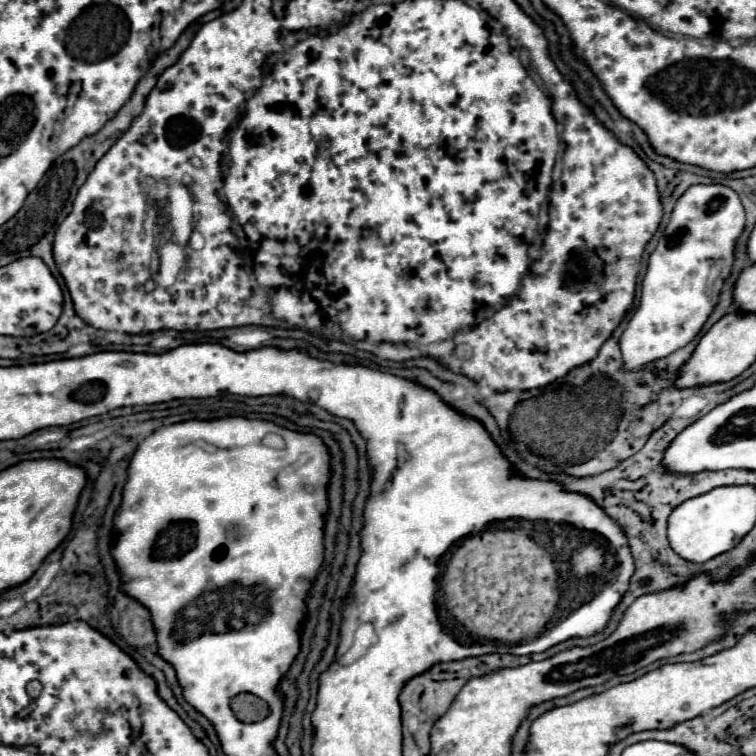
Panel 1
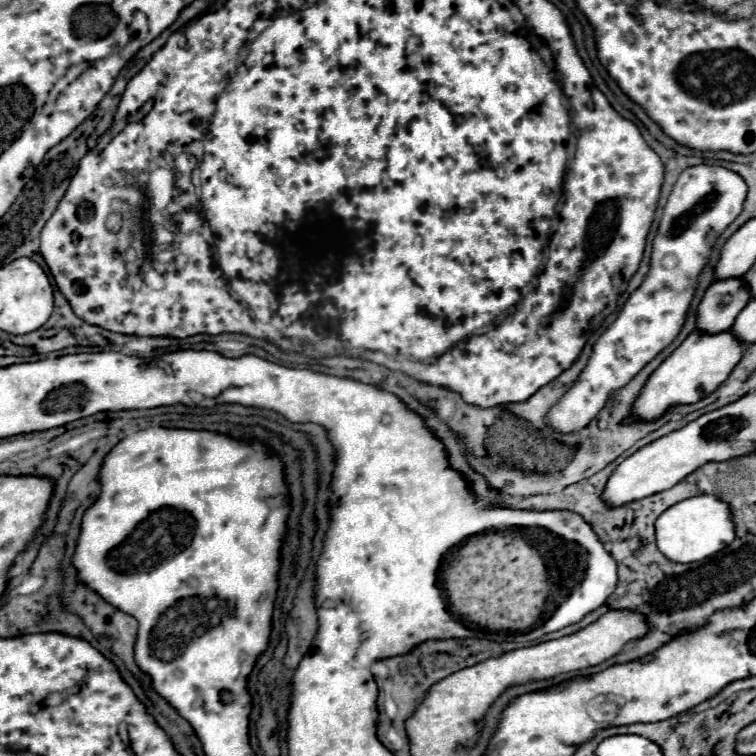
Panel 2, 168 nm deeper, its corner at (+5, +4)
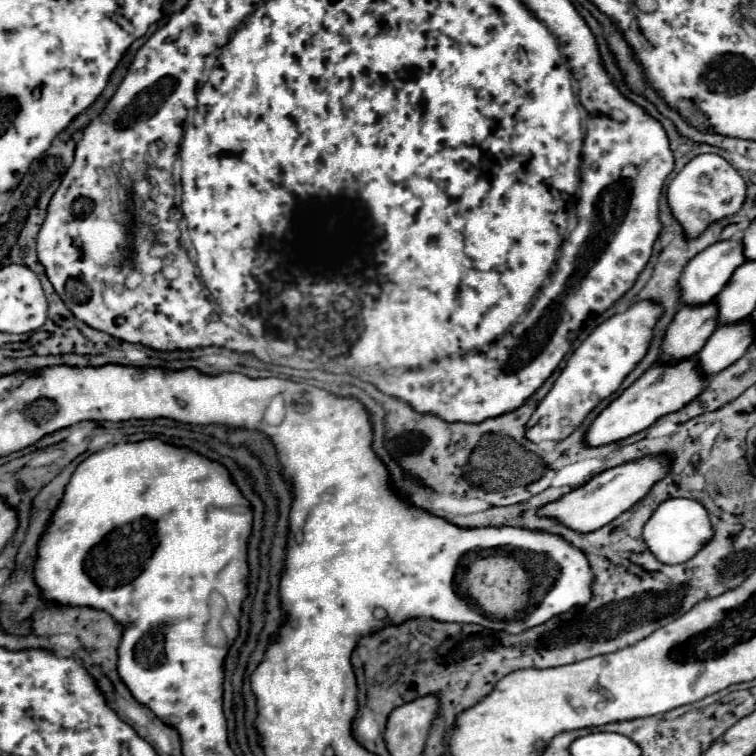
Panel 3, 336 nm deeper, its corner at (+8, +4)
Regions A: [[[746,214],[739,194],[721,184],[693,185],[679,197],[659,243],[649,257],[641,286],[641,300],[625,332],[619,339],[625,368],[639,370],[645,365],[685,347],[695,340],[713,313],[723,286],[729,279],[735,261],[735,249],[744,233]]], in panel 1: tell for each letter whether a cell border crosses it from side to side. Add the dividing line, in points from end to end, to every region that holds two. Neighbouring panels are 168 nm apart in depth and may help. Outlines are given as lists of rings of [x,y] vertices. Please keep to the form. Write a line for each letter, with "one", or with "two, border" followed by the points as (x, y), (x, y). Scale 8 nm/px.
A: one

